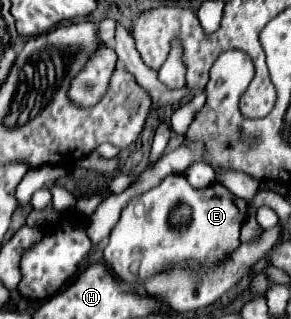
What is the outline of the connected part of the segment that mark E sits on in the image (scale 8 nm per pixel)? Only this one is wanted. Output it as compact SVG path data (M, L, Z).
M183 174L165 176L155 188L149 192L135 196L123 210L121 218L115 224L109 242L103 250L105 264L113 268L113 272L127 282L143 282L147 276L155 274L167 262L177 260L199 260L201 264L215 264L223 260L229 252L239 246L239 230L243 224L243 212L235 204L235 196L219 182L207 188L191 188Z

